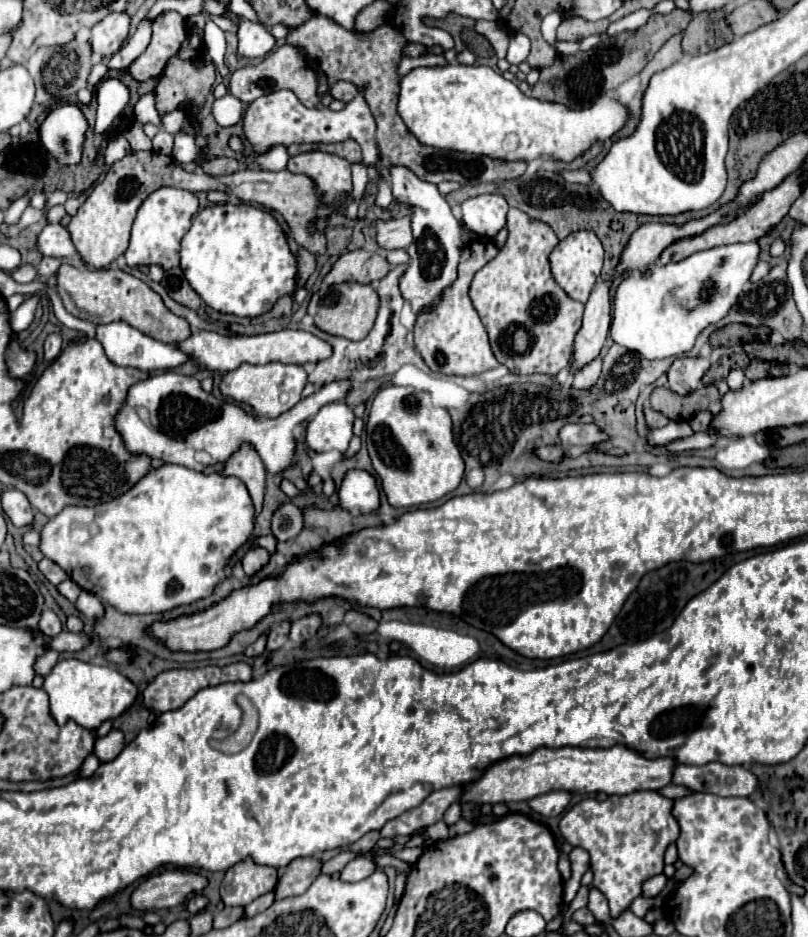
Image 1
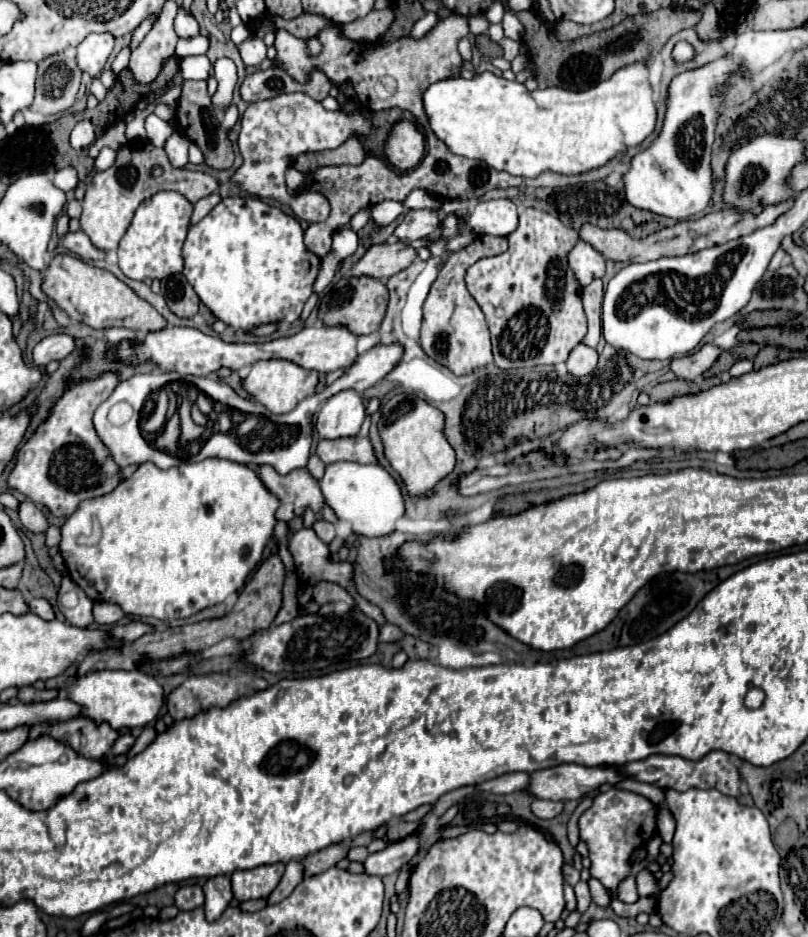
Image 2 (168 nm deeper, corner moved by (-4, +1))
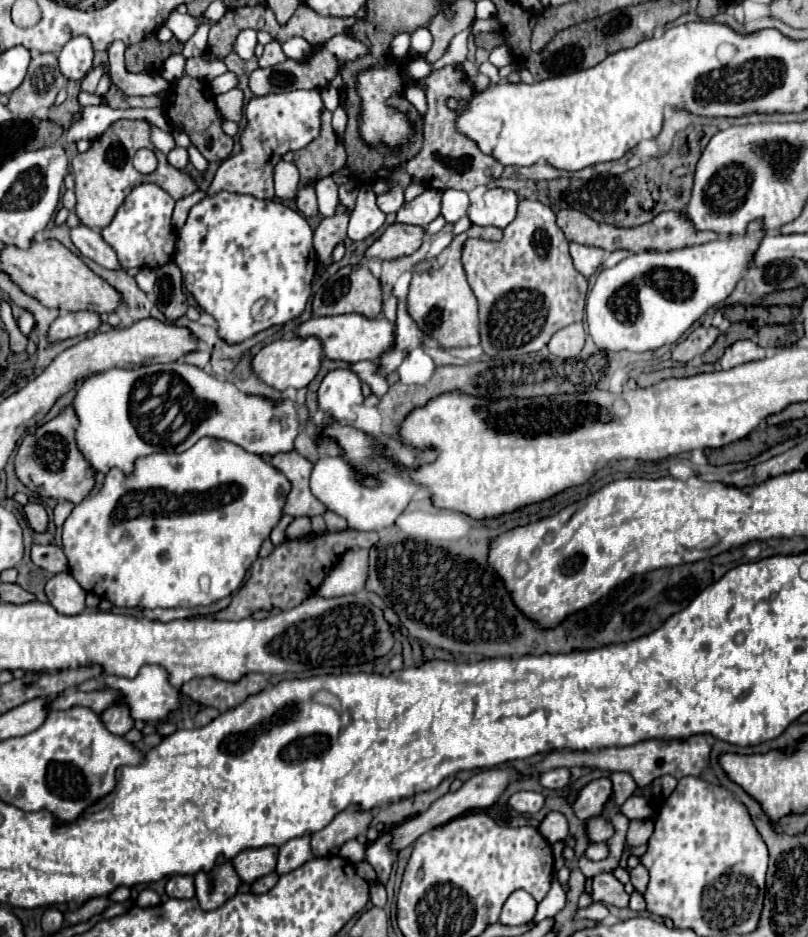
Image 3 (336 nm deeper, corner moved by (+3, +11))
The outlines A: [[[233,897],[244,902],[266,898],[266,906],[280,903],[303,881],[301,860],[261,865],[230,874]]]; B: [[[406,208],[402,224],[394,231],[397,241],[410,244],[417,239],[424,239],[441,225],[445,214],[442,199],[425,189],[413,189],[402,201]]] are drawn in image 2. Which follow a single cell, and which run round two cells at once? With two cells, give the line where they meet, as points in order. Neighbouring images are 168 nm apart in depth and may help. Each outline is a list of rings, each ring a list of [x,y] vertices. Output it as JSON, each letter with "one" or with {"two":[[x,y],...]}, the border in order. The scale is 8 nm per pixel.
{"A":{"two":[[286,864],[278,883],[266,898]]},"B":{"two":[[407,211],[409,209],[431,208],[437,211],[441,219]]}}

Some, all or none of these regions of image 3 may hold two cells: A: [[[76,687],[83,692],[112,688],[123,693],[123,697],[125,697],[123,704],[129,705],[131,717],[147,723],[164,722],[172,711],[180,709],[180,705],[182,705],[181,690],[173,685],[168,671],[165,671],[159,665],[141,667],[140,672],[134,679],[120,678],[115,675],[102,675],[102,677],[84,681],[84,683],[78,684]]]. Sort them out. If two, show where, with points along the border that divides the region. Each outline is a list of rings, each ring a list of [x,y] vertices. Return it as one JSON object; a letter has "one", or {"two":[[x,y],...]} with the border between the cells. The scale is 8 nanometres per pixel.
{"A":"one"}

